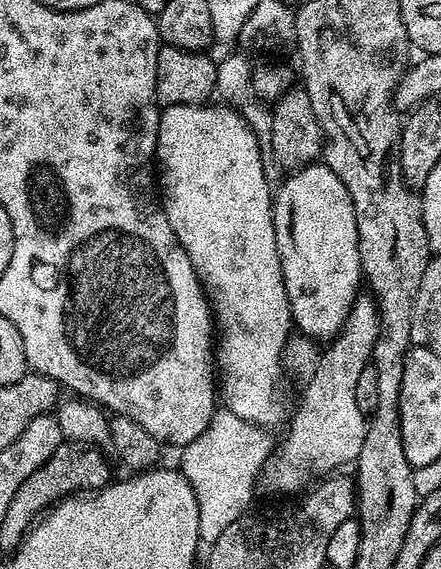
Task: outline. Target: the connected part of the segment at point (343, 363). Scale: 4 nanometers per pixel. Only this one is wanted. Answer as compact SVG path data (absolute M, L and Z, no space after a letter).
M368 294L357 295L352 304L352 310L348 315L343 328L328 348L319 353L314 374L303 385L304 397L300 400L300 410L295 414L292 426L288 430L288 437L284 445L277 447L273 455L268 457L262 473L262 484L272 492L296 492L311 476L324 478L335 473L343 464L351 465L362 450L362 442L366 438L368 422L358 410L358 401L354 399L354 385L358 383L358 377L362 370L369 367L374 350L374 342L380 333L380 313L376 311L375 303Z

